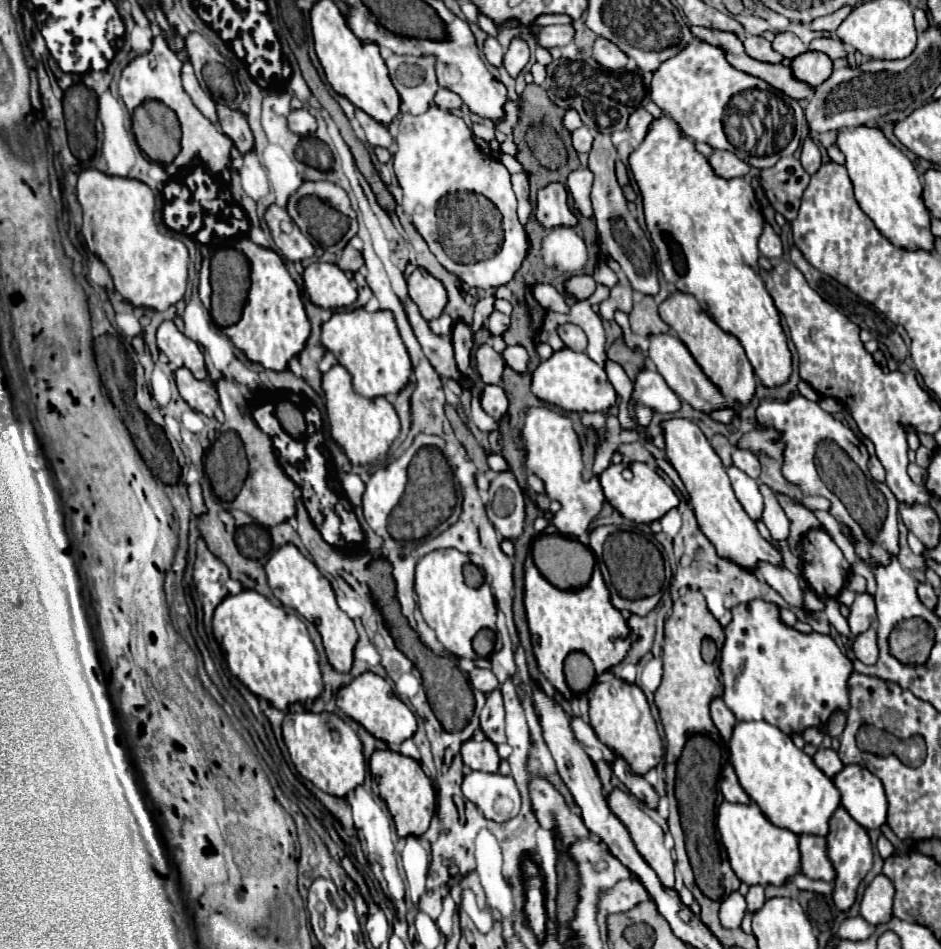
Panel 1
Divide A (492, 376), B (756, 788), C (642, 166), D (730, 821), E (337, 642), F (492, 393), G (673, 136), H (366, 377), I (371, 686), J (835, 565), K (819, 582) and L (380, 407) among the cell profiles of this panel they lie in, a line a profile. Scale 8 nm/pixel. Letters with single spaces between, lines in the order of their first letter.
A
B
C G
D
E
F
H
I
J K
L

